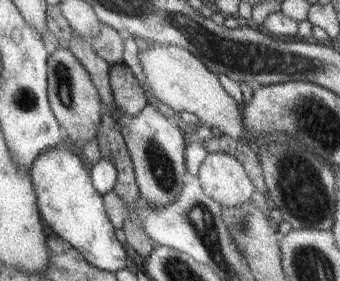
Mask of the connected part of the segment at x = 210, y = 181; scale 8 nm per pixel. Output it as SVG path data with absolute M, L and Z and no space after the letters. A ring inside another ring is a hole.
M220 151L207 154L197 176L204 192L223 207L250 201L256 190L241 162Z

